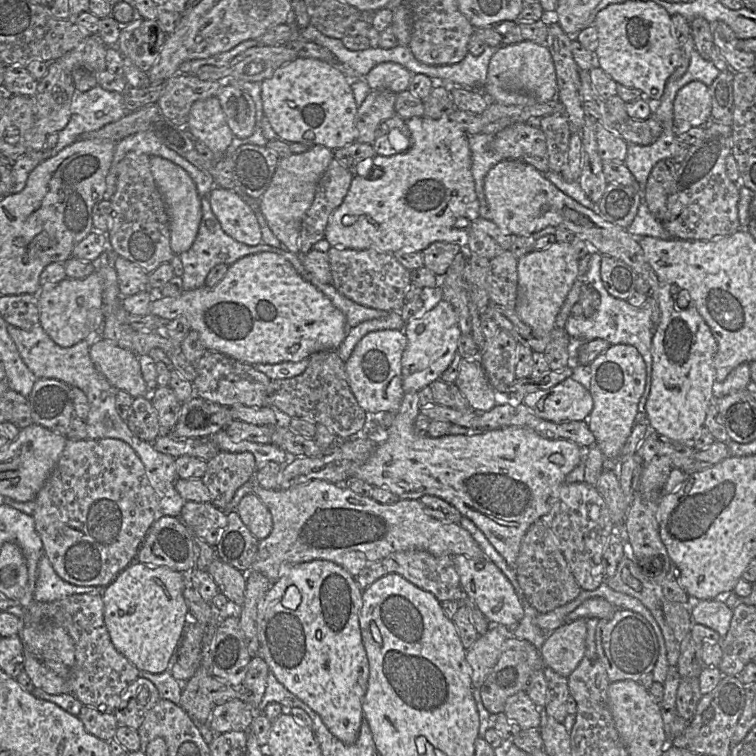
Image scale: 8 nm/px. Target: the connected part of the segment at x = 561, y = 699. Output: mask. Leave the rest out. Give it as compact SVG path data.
M548 666L543 669L543 673L548 686L545 713L563 724L568 715L567 699L570 695L568 677L560 675Z

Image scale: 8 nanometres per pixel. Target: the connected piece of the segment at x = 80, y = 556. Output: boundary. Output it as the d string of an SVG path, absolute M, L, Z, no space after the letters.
M114 438L67 439L58 463L35 498L32 513L44 554L64 581L77 586L108 586L136 556L148 530L159 516L159 502L145 467L135 451Z

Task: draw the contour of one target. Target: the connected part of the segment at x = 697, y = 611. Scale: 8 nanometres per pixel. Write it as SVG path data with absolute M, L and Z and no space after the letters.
M722 598L693 601L691 618L694 623L709 627L724 638L733 616L733 608L726 605Z

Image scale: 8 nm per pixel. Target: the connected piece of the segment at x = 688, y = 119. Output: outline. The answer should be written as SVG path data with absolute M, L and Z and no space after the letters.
M690 81L676 94L673 103L674 133L704 126L711 119L711 97L708 86Z

